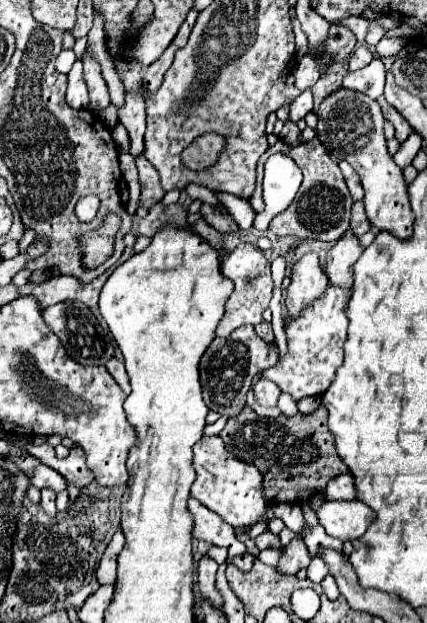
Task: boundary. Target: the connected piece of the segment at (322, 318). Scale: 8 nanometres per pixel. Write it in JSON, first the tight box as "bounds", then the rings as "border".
{"bounds":[261,284,351,402],"border":[[[327,284],[325,294],[317,302],[311,302],[305,310],[301,310],[301,314],[297,318],[289,318],[283,322],[283,330],[287,336],[287,354],[279,356],[277,364],[264,370],[261,375],[267,380],[275,382],[281,388],[281,392],[291,394],[295,398],[295,402],[299,402],[307,396],[321,396],[331,386],[335,372],[343,362],[343,344],[347,338],[347,314],[345,314],[345,310],[347,310],[349,298],[351,298],[351,290],[343,290],[339,286]]]}

